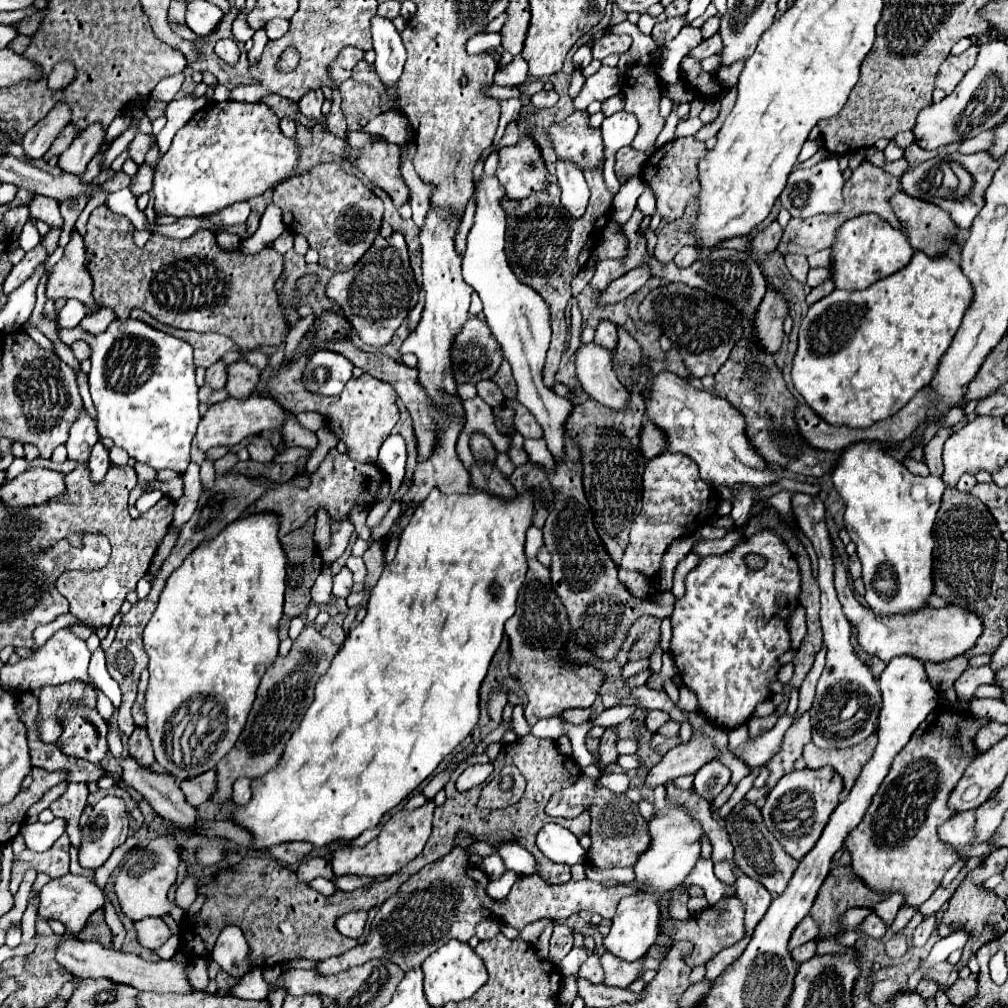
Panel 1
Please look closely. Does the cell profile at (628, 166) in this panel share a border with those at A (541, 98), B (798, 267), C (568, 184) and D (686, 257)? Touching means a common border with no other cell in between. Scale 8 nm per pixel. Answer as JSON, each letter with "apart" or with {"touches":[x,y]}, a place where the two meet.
{"A":"apart","B":"apart","C":"apart","D":"apart"}

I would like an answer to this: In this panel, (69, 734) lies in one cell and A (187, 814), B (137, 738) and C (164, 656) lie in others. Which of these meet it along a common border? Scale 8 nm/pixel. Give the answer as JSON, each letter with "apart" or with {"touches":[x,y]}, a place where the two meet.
{"A":{"touches":[106,739]},"B":"apart","C":"apart"}

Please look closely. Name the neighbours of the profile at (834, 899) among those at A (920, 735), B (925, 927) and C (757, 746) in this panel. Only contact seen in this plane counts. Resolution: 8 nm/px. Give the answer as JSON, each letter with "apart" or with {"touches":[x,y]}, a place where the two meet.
{"A":{"touches":[866,882]},"B":"apart","C":"apart"}

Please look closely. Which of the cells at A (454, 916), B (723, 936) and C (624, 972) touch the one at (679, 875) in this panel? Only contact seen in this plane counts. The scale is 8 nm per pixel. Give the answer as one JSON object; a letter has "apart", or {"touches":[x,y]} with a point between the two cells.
{"A":{"touches":[624,896]},"B":{"touches":[660,924]},"C":{"touches":[623,958]}}

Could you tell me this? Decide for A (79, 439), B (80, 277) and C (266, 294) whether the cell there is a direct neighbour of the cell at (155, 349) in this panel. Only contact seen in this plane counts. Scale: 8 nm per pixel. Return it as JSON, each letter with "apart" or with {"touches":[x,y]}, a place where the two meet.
{"A":{"touches":[97,430]},"B":"apart","C":{"touches":[122,320]}}

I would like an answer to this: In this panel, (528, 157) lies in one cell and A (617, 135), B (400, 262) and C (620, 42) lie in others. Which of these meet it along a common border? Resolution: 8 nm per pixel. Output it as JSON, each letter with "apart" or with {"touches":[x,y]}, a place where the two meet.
{"A":"apart","B":"apart","C":"apart"}

